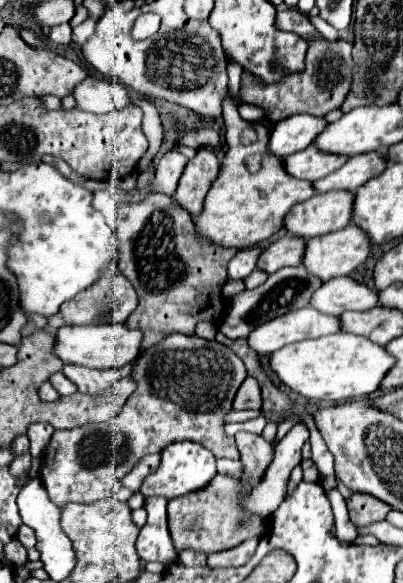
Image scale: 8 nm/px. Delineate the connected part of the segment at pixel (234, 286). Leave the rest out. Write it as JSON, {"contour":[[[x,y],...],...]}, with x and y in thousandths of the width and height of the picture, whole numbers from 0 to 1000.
{"contour":[[[566,480],[551,496],[556,513],[571,513],[576,508],[596,503],[608,496],[608,487],[600,480]]]}

